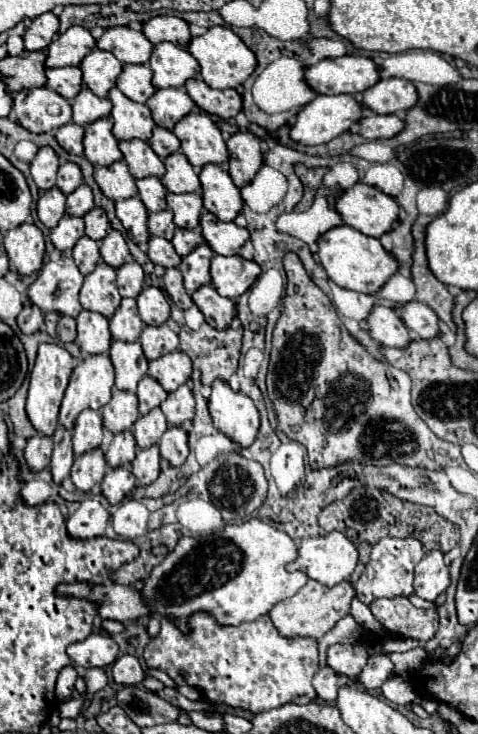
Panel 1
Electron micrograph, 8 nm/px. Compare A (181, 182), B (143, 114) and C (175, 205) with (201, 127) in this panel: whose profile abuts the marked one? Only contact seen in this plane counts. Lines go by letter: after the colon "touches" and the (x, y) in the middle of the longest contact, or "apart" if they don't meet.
A: touches (188, 160)
B: apart
C: apart

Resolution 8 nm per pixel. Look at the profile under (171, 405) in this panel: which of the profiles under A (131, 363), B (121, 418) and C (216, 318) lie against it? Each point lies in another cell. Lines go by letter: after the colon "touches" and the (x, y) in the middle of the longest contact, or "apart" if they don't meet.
A: apart
B: apart
C: apart

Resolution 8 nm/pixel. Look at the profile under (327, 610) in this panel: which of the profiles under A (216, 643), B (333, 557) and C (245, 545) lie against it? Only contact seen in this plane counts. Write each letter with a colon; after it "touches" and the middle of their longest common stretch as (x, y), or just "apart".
A: touches (285, 635)
B: touches (326, 585)
C: touches (288, 597)

